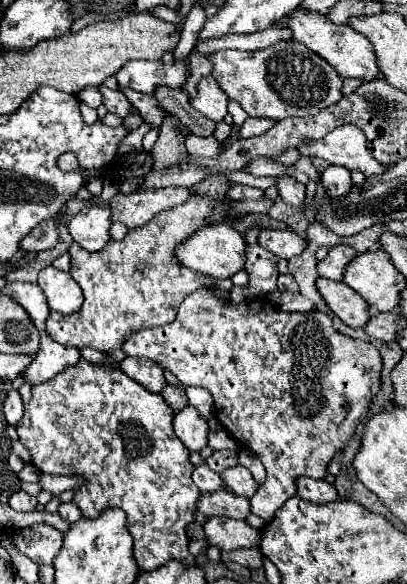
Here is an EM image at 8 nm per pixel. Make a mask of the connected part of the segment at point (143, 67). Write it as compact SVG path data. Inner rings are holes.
M131 60L117 72L117 82L137 92L153 94L159 86L183 88L187 76L187 60L173 60L173 64L165 64L163 60Z

